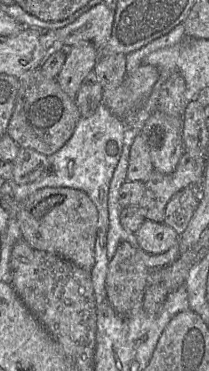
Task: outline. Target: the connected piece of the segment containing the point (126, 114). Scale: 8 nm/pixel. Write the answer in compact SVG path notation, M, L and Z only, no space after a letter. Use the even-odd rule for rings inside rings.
M140 65L127 73L117 88L103 91L102 104L122 120L130 131L135 131L136 121L131 121L131 115L144 107L158 78L156 67Z

